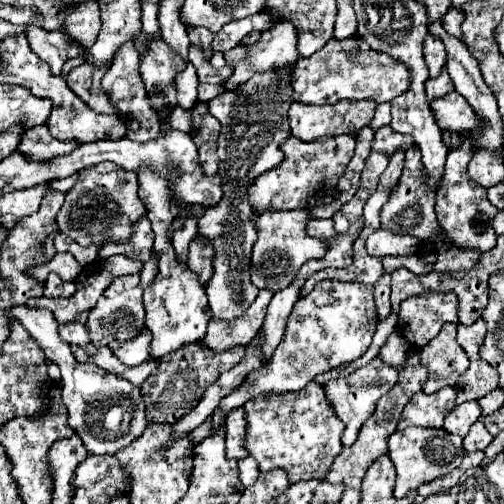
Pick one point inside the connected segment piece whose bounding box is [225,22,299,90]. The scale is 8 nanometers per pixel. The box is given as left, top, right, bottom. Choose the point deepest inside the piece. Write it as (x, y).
(276, 48)

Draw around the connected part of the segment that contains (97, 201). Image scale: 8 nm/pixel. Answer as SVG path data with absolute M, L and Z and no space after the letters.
M99 162L79 172L77 184L67 192L65 204L57 214L57 224L63 234L81 246L107 244L127 240L133 224L147 214L147 206L137 194L139 180L135 172L127 172L113 162Z

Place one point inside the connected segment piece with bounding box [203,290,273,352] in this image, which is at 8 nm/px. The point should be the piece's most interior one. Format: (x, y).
(220, 336)

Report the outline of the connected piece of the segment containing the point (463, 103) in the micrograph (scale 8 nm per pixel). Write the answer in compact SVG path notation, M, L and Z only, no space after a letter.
M455 92L431 102L431 110L435 114L437 124L441 128L449 128L453 132L479 130L479 126L483 126L481 118L475 114L475 110L471 110L471 106L467 106L467 100Z

